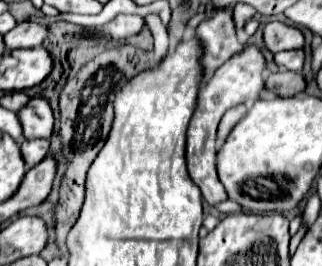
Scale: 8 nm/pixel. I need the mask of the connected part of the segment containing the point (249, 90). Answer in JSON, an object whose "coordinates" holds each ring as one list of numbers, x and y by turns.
{"coordinates":[[250,45,240,55,234,55,220,69,216,69,214,75,210,77,210,81,198,93,198,105,196,105,196,111,194,111,190,127,188,127,186,159,188,159,188,173,190,173,192,181,200,187,202,197,210,205,216,205,216,203,228,199,226,191,218,179,218,173,216,173,216,129,218,129,218,123,230,107,238,105,238,103,246,103,246,99,258,97,258,93,264,89,264,79,262,79,264,69,266,69,264,55,254,45]]}

